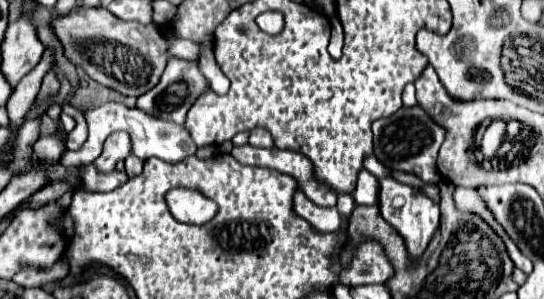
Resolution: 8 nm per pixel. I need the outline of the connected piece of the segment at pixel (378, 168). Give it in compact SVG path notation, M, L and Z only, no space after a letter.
M369 154L369 156L365 156L365 160L363 160L363 166L371 172L371 174L375 174L377 178L383 178L383 176L389 176L389 170L375 158L375 154Z

